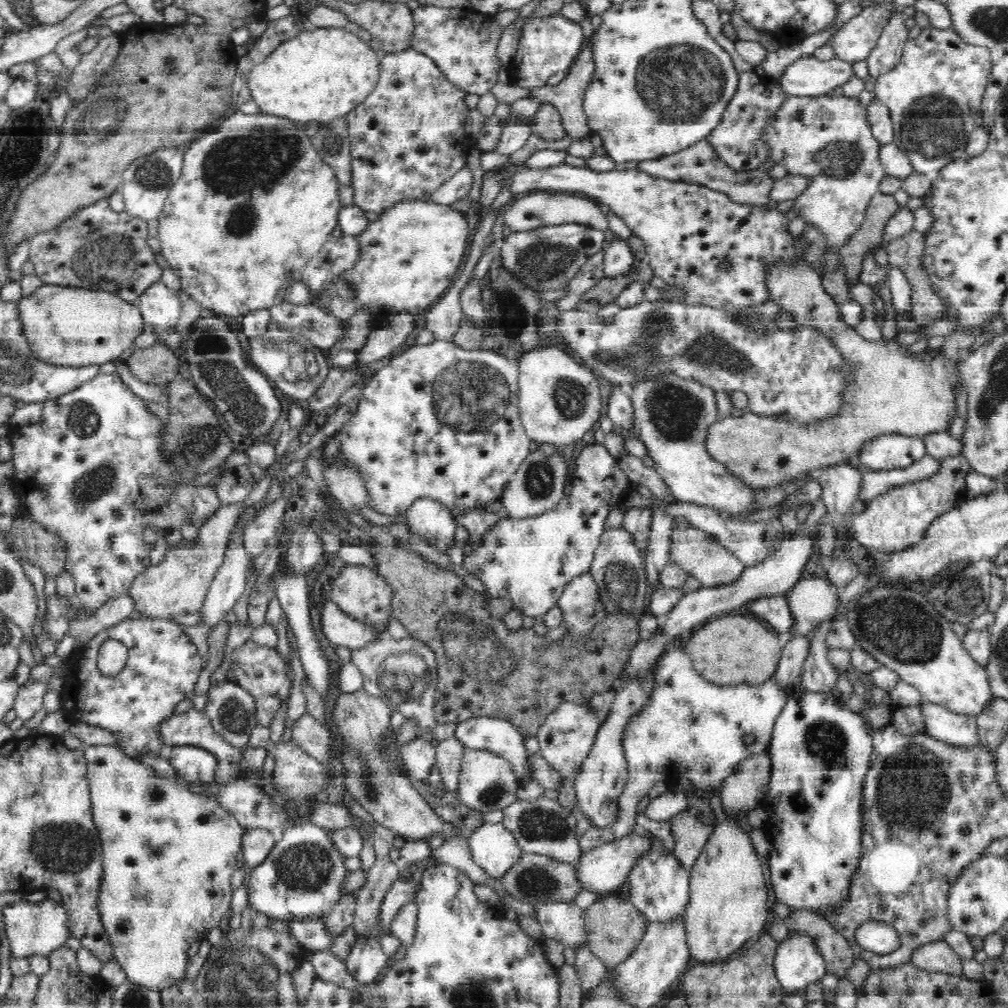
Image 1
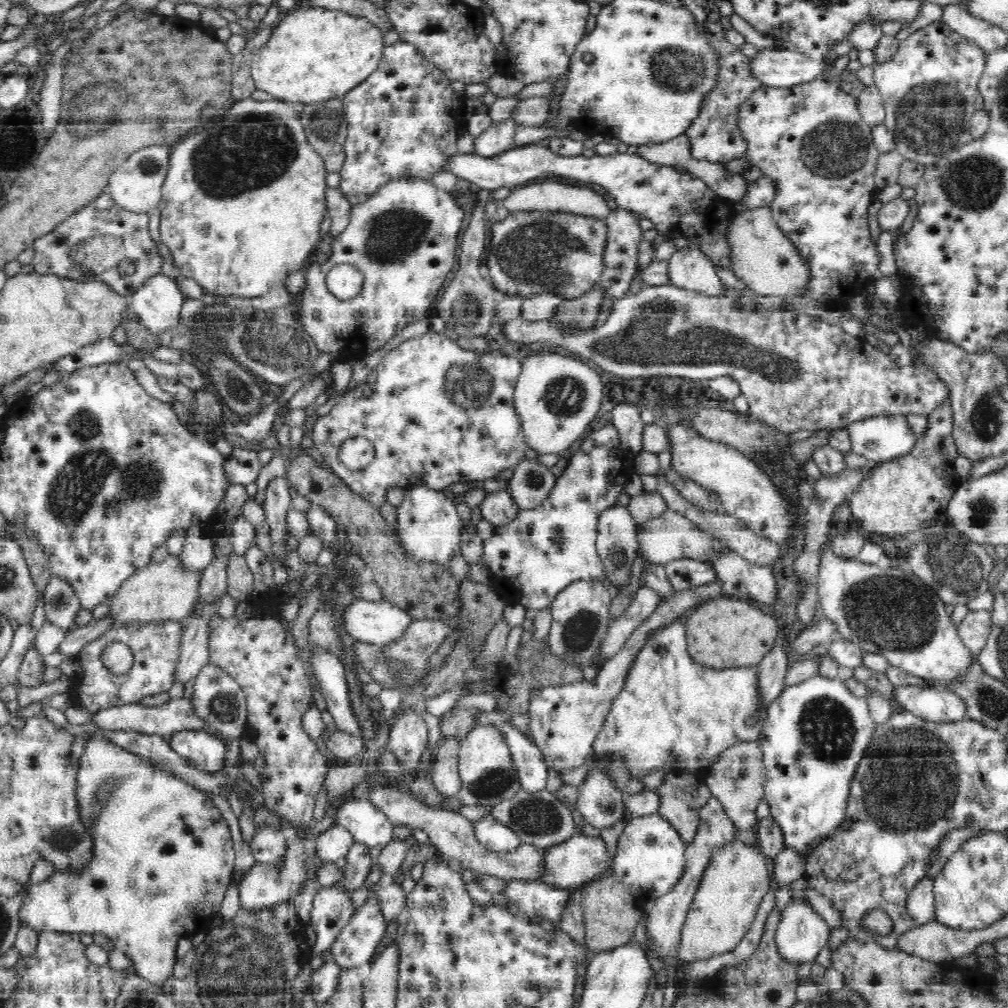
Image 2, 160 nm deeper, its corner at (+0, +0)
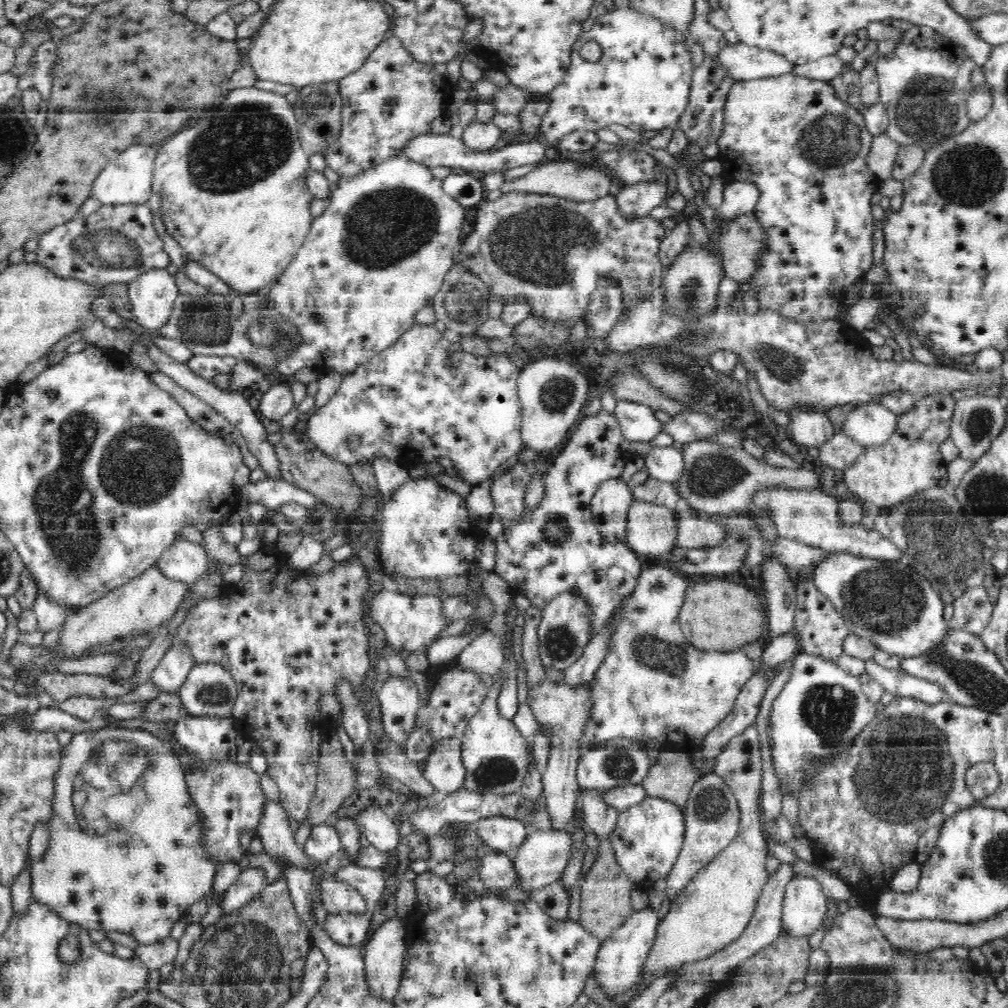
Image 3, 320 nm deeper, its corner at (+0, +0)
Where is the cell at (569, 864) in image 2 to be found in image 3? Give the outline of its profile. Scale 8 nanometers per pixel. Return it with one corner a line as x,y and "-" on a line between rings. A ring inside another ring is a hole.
548,829
547,831
530,831
524,842
511,853
513,860
512,865
518,873
518,882
520,890
524,892
536,891
537,888
548,887
550,883
557,882
564,874
568,860
572,856
571,836
569,830
555,831

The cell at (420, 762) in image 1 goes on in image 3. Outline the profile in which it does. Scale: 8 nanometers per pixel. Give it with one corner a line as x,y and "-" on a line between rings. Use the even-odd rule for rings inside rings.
390,675
389,679
377,685
374,700
379,700
385,736
403,747
410,734
416,730
416,716
420,706
420,694
412,679
402,679

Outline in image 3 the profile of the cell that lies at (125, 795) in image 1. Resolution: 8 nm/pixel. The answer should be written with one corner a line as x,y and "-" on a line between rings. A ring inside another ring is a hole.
106,726
90,732
76,732
68,746
62,752
62,772
58,772
58,800
54,800
54,820
50,820
48,834
50,841
42,858
30,862
30,886
34,902
42,903
48,910
68,923
76,923
87,931
102,930
106,933
118,931
132,935
140,945
152,944
164,940
169,934
172,924
176,924
184,912
198,900
204,900
212,892
212,880
216,874
218,863
210,861
203,846
204,825
200,820
200,811
190,797
185,772
182,770
178,756
173,754
169,742
162,742
152,732
142,728
121,728

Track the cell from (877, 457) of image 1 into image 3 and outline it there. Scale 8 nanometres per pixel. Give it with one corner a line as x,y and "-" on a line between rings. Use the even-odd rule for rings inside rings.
879,402
859,406
841,428
850,439
863,447
875,447
889,439
895,429
897,414

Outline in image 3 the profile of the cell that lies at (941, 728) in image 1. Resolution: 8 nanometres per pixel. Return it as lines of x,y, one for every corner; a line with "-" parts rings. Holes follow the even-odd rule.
874,659
865,660
865,669
868,676
878,681
885,691
892,693
896,698
914,698
930,704
950,701
944,689
934,681
907,675
899,669
884,668
874,662

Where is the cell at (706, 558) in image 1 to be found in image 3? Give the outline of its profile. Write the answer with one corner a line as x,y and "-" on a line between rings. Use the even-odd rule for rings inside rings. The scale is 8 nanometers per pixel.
633,499
627,510
625,544
657,562
660,555
672,551
676,542
676,514
664,505

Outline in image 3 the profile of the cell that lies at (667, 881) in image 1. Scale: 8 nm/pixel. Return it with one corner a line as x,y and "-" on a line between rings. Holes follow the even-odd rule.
646,796
640,804
619,811
616,828
608,840
615,851
615,860
632,883
650,888
658,878
666,878
676,864
685,837
685,814
674,802

